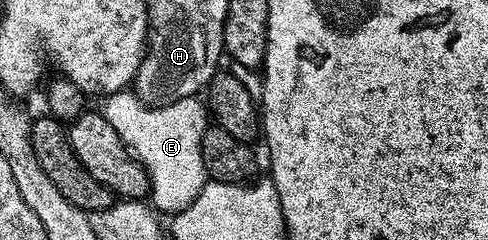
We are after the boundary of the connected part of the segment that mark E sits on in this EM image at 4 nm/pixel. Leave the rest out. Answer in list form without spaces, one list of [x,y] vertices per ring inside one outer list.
[[[125,89],[109,95],[105,102],[104,113],[108,124],[112,124],[112,128],[116,128],[122,143],[130,149],[131,155],[145,166],[146,173],[150,176],[148,198],[153,209],[158,212],[163,210],[166,216],[173,216],[179,214],[184,208],[188,208],[188,204],[192,204],[192,200],[196,200],[196,196],[200,196],[200,192],[208,181],[202,155],[202,137],[206,134],[208,125],[208,110],[203,99],[195,96],[176,100],[167,106],[152,107],[143,105],[129,89]]]

